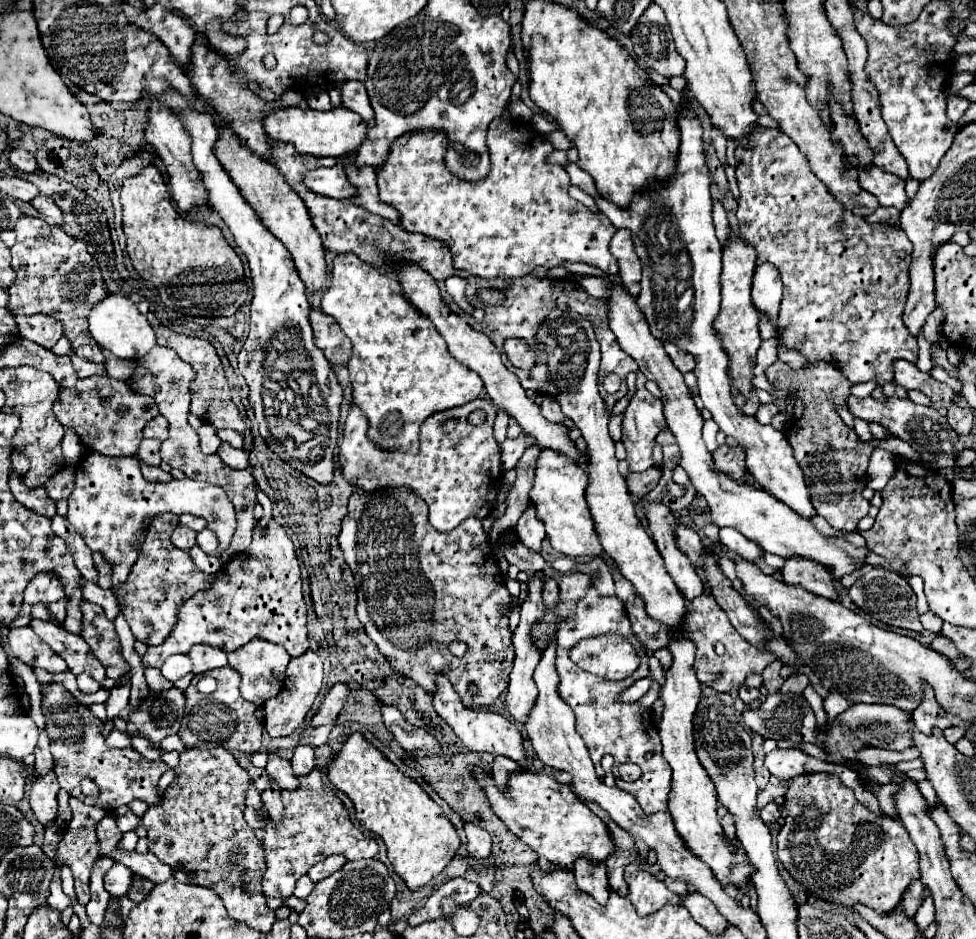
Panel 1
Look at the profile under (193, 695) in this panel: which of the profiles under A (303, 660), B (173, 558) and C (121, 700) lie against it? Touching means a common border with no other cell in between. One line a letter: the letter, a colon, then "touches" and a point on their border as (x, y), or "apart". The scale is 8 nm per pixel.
A: touches (263, 717)
B: apart
C: apart

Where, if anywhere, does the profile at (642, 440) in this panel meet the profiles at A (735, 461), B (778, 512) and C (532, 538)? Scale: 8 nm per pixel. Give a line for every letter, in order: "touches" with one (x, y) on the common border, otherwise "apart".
A: apart
B: touches (663, 412)
C: apart

